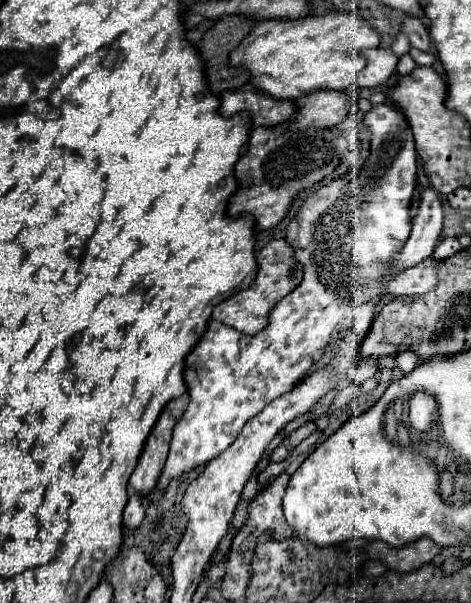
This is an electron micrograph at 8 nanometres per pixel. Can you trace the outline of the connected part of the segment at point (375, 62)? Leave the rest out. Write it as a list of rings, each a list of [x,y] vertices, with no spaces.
[[[365,49],[363,57],[367,59],[365,69],[361,75],[365,75],[365,87],[379,87],[385,85],[391,73],[395,71],[397,57],[389,49]]]

